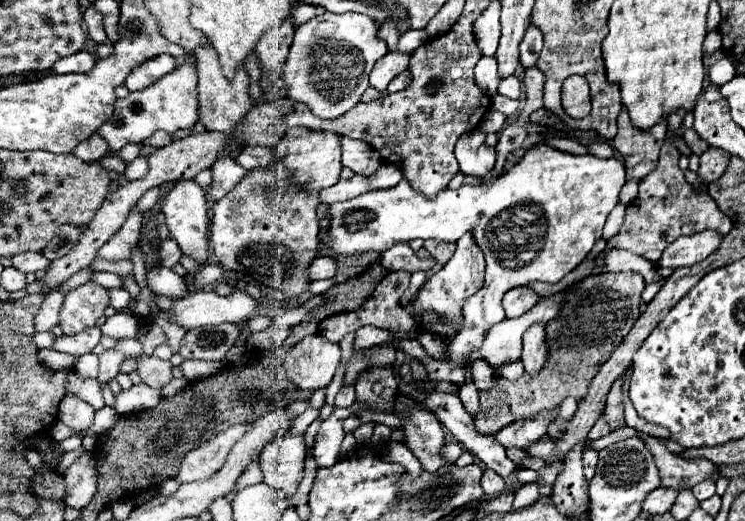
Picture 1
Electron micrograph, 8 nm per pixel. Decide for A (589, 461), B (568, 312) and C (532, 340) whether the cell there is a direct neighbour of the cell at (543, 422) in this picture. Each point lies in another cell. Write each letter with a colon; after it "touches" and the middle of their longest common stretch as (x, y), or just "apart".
A: apart
B: touches (526, 417)
C: apart

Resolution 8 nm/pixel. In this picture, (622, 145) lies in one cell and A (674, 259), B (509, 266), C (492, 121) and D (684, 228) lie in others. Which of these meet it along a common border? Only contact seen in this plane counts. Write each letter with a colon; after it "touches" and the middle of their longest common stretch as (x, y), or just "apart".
A: apart
B: touches (623, 165)
C: apart
D: touches (657, 162)

